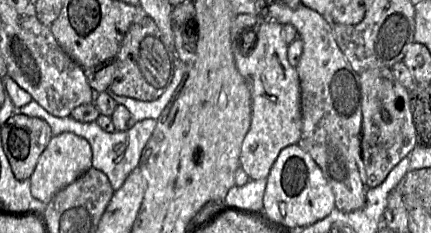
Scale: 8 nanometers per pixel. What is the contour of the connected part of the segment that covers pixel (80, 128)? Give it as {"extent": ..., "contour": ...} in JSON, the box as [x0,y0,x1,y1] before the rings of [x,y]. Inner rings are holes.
{"extent":[18,99,156,191],"contour":[[[33,99],[19,108],[18,113],[45,120],[53,135],[71,132],[86,139],[92,150],[92,167],[106,174],[114,191],[117,191],[123,185],[127,176],[138,166],[144,146],[156,127],[156,120],[148,118],[136,122],[127,131],[105,132],[96,121],[79,122],[71,116],[53,116]]]}

